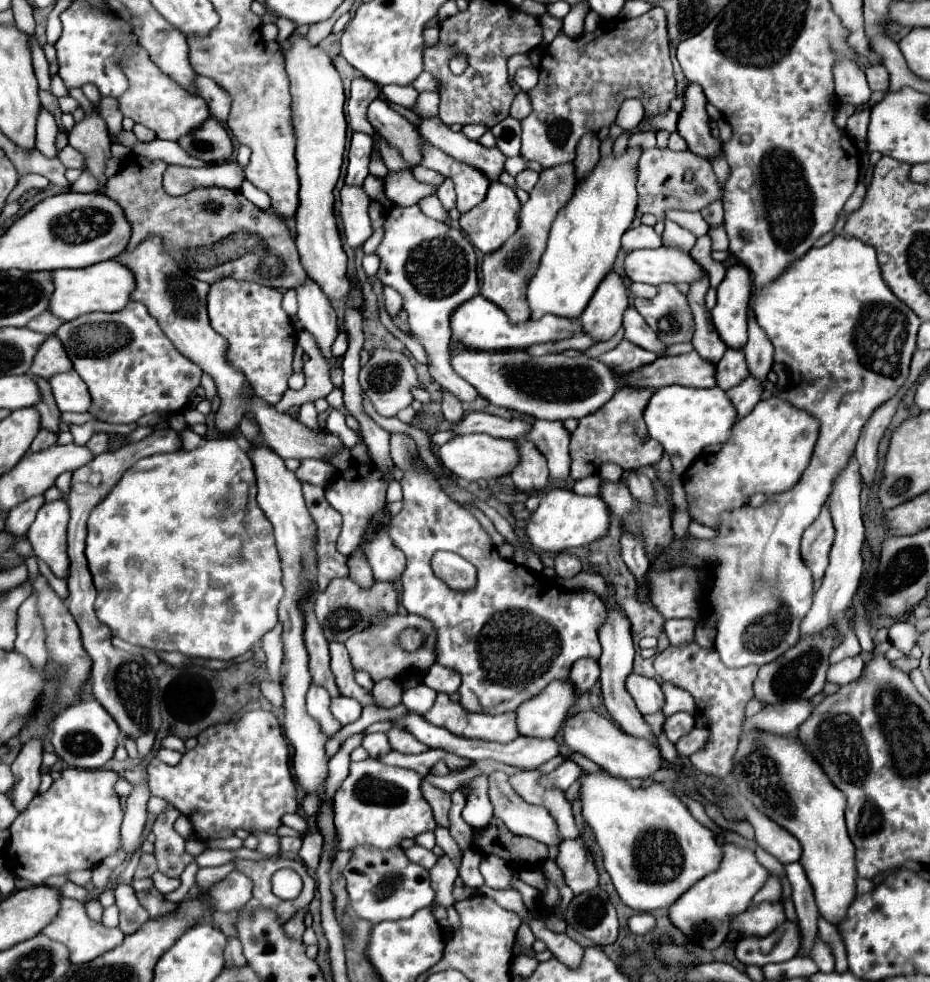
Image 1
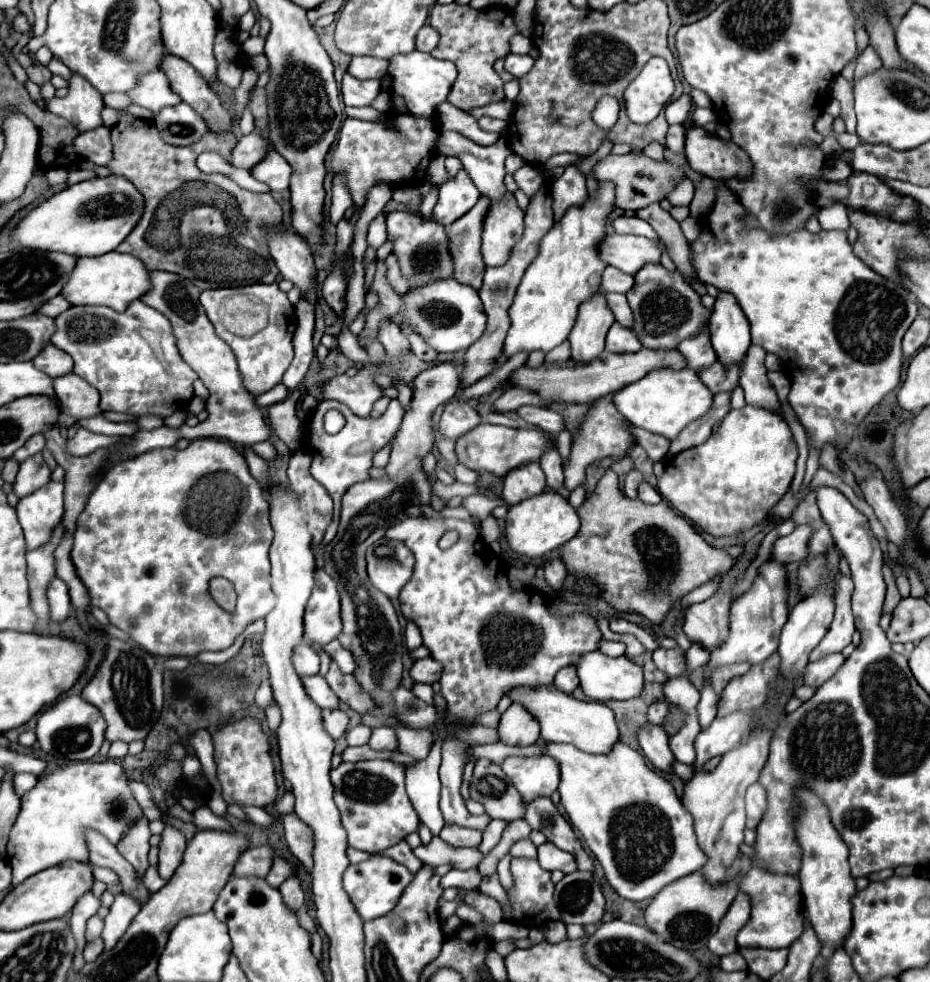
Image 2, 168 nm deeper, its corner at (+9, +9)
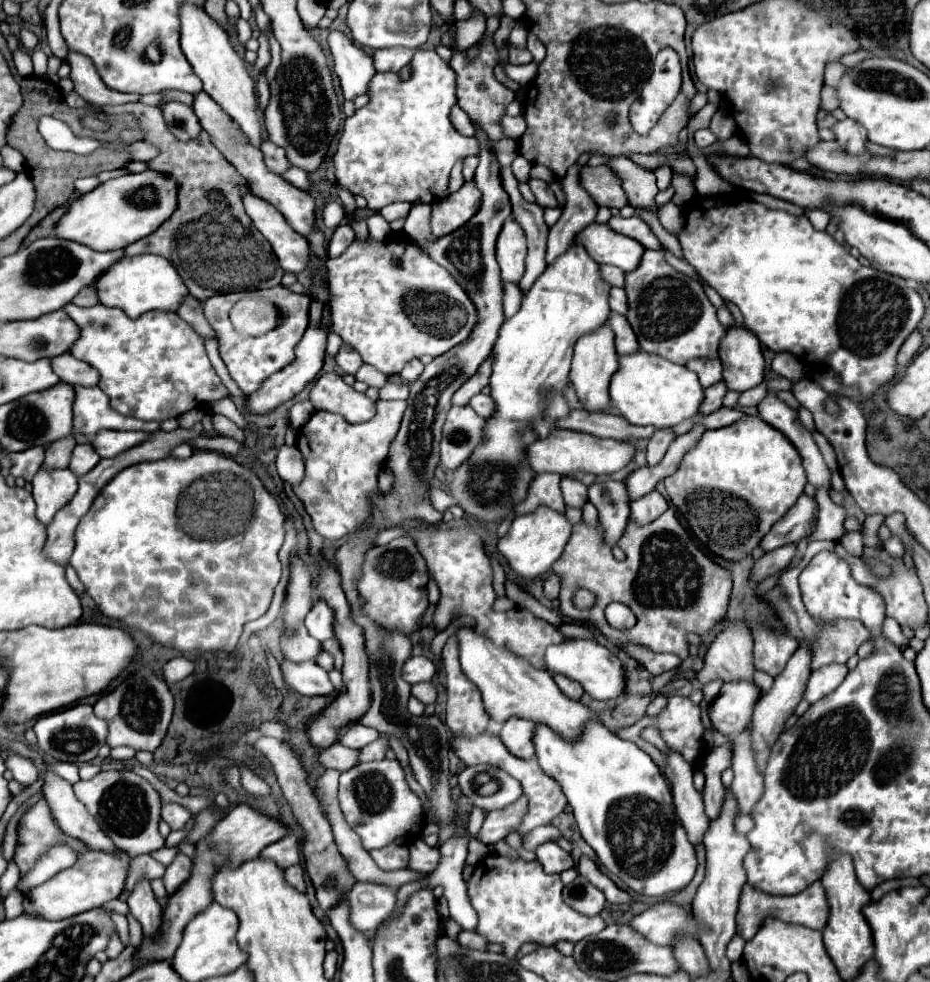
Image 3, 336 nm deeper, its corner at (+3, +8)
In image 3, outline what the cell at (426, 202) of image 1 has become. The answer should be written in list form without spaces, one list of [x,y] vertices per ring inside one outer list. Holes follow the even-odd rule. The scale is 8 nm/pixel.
[[[392,47],[392,49],[378,49],[374,51],[374,67],[376,71],[398,71],[410,63],[414,49],[406,47]]]

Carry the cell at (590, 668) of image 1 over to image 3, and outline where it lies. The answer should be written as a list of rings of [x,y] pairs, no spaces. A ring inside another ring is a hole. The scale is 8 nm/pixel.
[[[554,675],[554,681],[562,689],[562,693],[568,695],[570,699],[576,699],[578,701],[582,697],[582,693],[584,693],[584,689],[582,689],[582,685],[578,681],[572,681],[572,679],[564,677],[564,675]]]

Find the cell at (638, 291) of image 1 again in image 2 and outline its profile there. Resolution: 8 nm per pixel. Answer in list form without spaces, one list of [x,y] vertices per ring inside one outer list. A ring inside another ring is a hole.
[[[606,266],[602,274],[602,290],[606,292],[626,292],[632,288],[632,282],[634,282],[634,276],[628,276],[612,266]]]

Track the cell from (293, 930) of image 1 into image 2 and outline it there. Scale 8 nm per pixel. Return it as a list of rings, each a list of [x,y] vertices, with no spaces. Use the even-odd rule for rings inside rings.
[[[296,876],[286,878],[286,882],[278,888],[286,906],[290,906],[292,910],[298,910],[304,904],[304,892],[300,888],[300,880]]]

